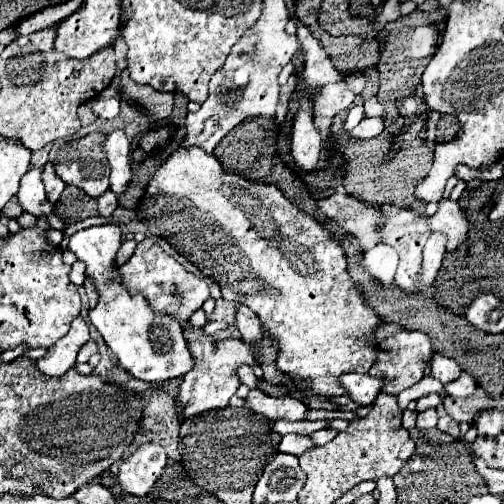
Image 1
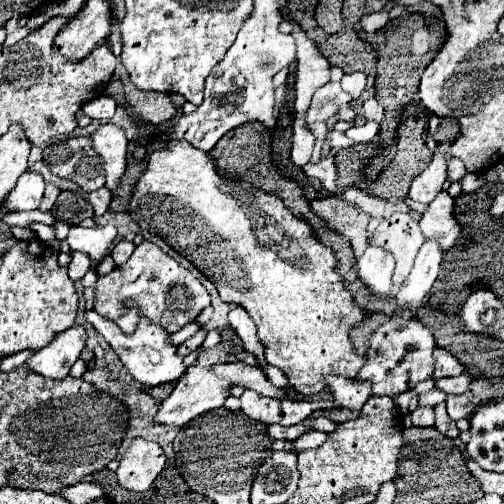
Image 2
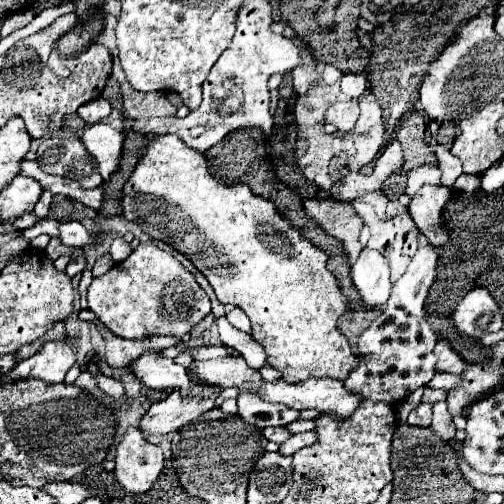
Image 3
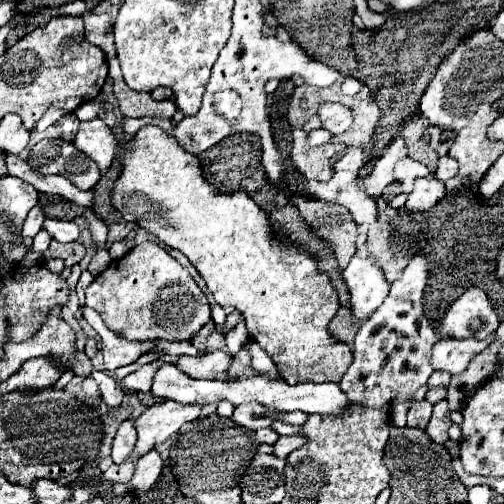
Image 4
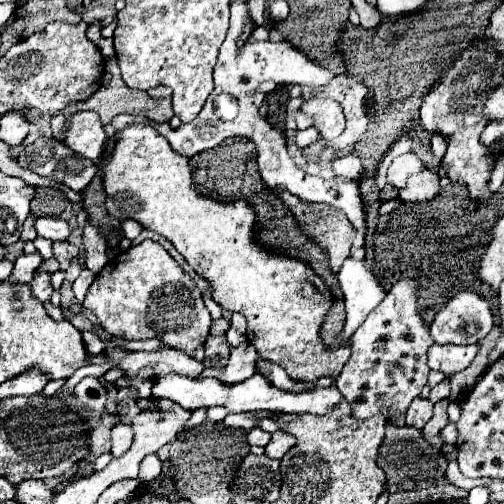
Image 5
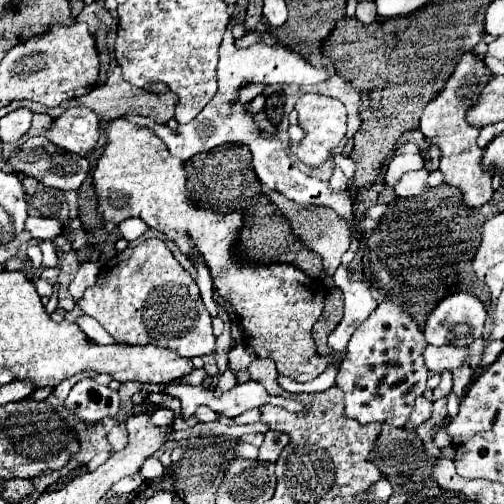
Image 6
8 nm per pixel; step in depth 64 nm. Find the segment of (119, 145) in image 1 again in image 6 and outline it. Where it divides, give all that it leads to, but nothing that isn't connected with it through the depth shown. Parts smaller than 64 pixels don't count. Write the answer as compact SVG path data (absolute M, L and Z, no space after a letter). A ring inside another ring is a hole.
M68 108L50 122L44 136L62 150L84 154L98 140L98 114L90 108Z

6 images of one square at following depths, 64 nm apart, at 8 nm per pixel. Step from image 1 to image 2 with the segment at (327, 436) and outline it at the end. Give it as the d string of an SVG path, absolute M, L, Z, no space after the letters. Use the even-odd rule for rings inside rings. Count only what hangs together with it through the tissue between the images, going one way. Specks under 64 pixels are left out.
M314 430L312 432L304 432L300 438L296 438L292 442L292 452L300 452L300 450L306 450L306 448L316 448L324 440L326 440L324 432L314 432Z

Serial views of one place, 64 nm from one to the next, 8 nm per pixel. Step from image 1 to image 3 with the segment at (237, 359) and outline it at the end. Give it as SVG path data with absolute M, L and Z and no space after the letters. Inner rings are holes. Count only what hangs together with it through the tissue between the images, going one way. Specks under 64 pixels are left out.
M172 392L166 400L160 400L150 406L150 410L140 420L140 432L142 432L144 440L148 440L152 436L164 436L172 430L180 430L182 426L198 420L204 412L214 408L214 400L216 400L216 396L212 396L212 398L182 398L182 396L178 396L178 392Z

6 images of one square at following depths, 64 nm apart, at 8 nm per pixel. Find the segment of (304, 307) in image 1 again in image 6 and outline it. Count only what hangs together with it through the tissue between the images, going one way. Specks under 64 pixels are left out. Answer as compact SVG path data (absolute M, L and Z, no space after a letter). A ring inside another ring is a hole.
M114 118L114 120L104 120L100 122L100 128L106 130L106 146L102 156L96 160L94 166L94 192L98 198L98 206L96 212L102 218L104 230L112 232L122 220L126 218L142 218L150 228L164 232L170 240L174 240L180 250L194 262L198 258L198 254L204 256L206 266L210 268L212 280L214 280L214 288L218 290L220 296L224 296L224 300L228 300L234 308L234 312L240 318L240 324L244 328L244 340L248 346L254 348L256 356L260 358L272 358L276 362L278 374L288 376L296 382L308 382L314 380L320 372L324 372L326 364L328 364L328 356L322 358L316 354L314 348L314 340L310 336L310 330L314 326L314 322L318 320L320 312L322 312L322 298L324 298L324 284L320 280L314 280L310 276L306 276L304 272L296 270L290 264L274 264L274 266L252 266L248 262L242 262L234 256L234 242L242 224L242 214L240 212L228 212L228 214L220 214L214 210L204 210L204 208L196 208L190 200L188 200L188 190L186 190L186 172L184 172L184 164L176 158L172 158L168 154L166 144L154 136L152 132L148 132L148 128L140 128L132 122L128 122L126 118Z

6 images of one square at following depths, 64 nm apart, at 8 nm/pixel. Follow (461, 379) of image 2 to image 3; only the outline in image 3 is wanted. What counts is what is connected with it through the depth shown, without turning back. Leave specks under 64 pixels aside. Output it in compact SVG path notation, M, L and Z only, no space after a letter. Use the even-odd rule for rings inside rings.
M436 372L434 374L434 378L428 382L428 386L432 386L432 388L444 388L444 390L450 390L450 388L454 388L456 384L458 384L458 376L452 376L452 374L440 374L440 372Z

